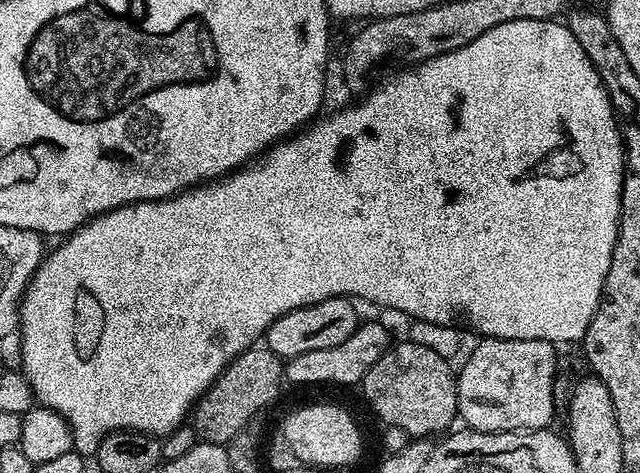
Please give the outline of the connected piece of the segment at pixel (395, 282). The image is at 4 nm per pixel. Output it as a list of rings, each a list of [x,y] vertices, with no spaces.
[[[559,19],[550,20],[515,20],[514,22],[502,22],[502,26],[494,26],[494,30],[486,30],[486,34],[474,38],[474,42],[466,42],[453,52],[444,52],[438,58],[425,60],[423,64],[413,64],[395,74],[389,75],[383,82],[377,83],[357,104],[336,112],[333,116],[317,119],[311,126],[283,139],[279,144],[272,145],[267,152],[259,158],[247,163],[243,168],[237,168],[235,172],[229,172],[218,180],[205,182],[195,188],[189,188],[186,192],[180,192],[176,196],[167,196],[165,200],[147,200],[137,204],[127,204],[121,208],[115,208],[104,212],[100,216],[89,220],[87,224],[76,229],[67,238],[61,239],[56,249],[45,255],[40,268],[32,276],[24,299],[20,302],[20,323],[18,325],[18,337],[20,336],[20,360],[24,363],[22,375],[32,388],[32,395],[43,407],[54,410],[66,418],[66,422],[72,431],[72,447],[90,446],[95,440],[104,440],[112,432],[143,432],[149,436],[164,438],[167,432],[172,432],[180,423],[189,419],[190,413],[196,407],[198,401],[207,392],[209,386],[224,372],[224,368],[235,356],[241,356],[246,349],[253,347],[256,340],[267,333],[268,327],[282,314],[290,310],[298,310],[302,306],[310,306],[322,302],[326,298],[335,296],[347,296],[357,301],[369,300],[380,308],[393,308],[396,312],[408,316],[412,320],[425,320],[442,326],[454,326],[455,328],[469,328],[472,332],[484,338],[493,340],[547,340],[553,346],[568,344],[571,340],[583,341],[586,330],[596,313],[596,307],[600,305],[600,295],[606,282],[606,274],[610,270],[610,258],[616,245],[616,235],[620,225],[620,199],[622,198],[622,186],[624,185],[624,142],[621,129],[616,128],[617,113],[612,107],[612,100],[606,94],[602,86],[602,78],[598,70],[586,58],[586,50],[578,46],[578,38],[569,30],[567,23]]]

